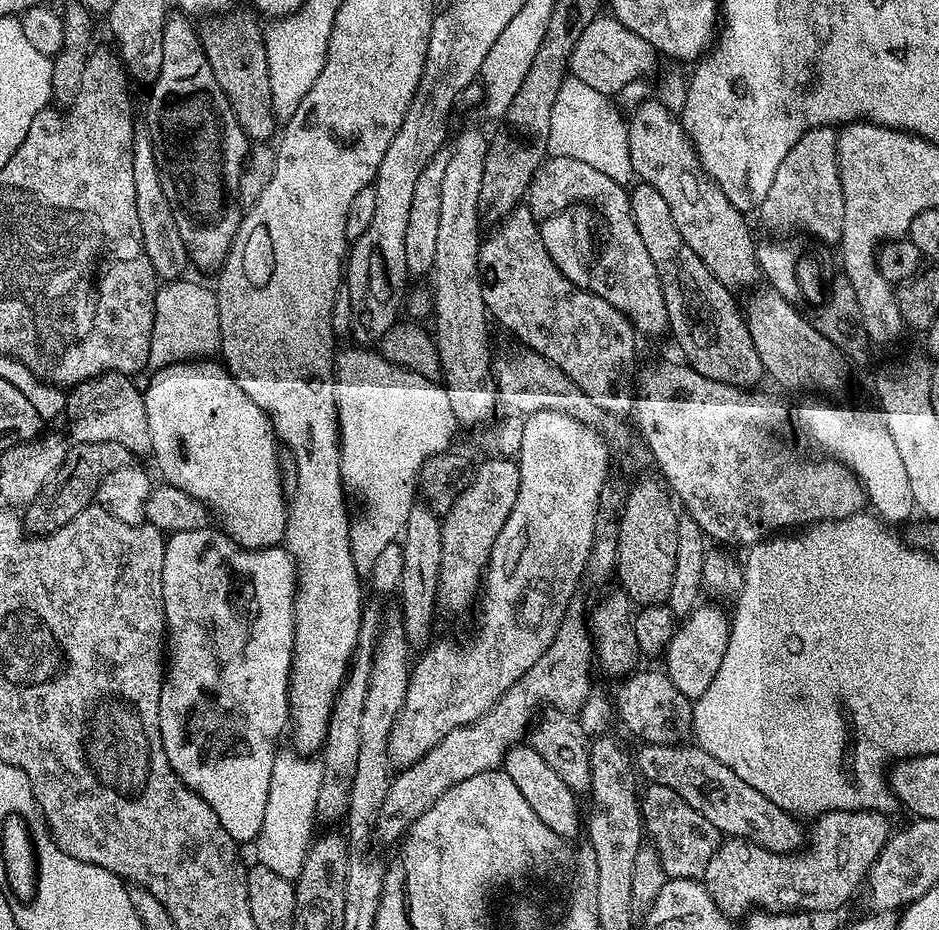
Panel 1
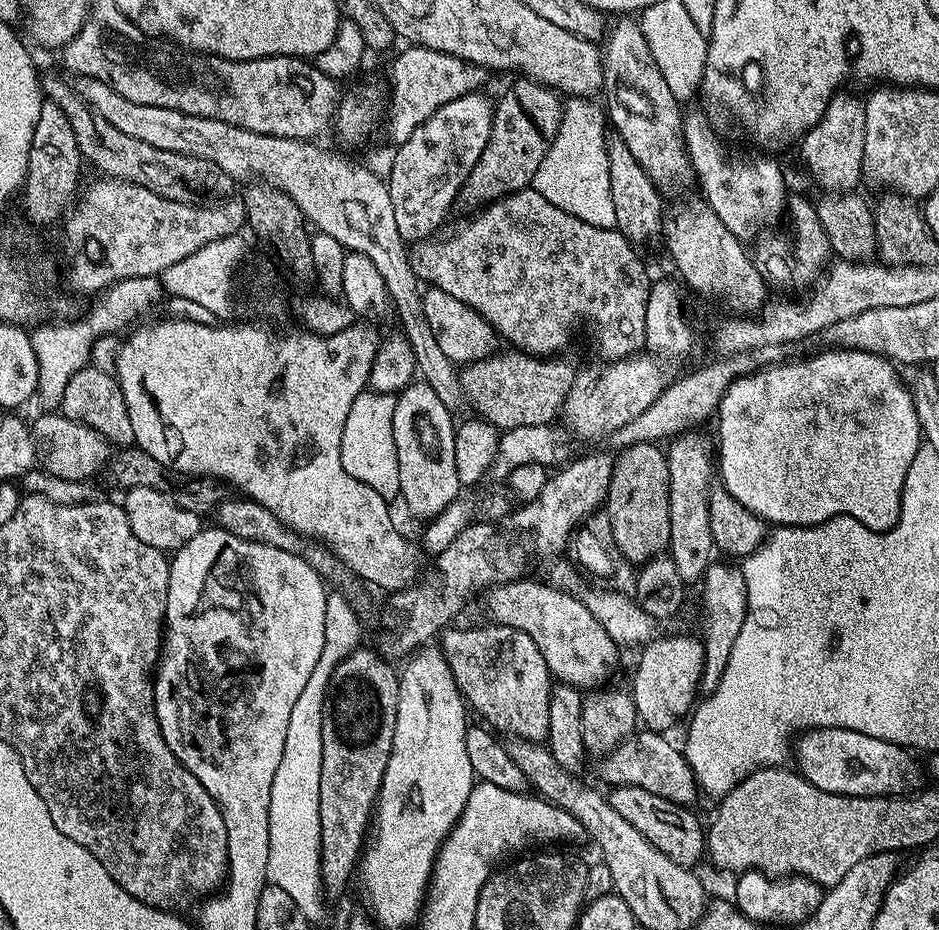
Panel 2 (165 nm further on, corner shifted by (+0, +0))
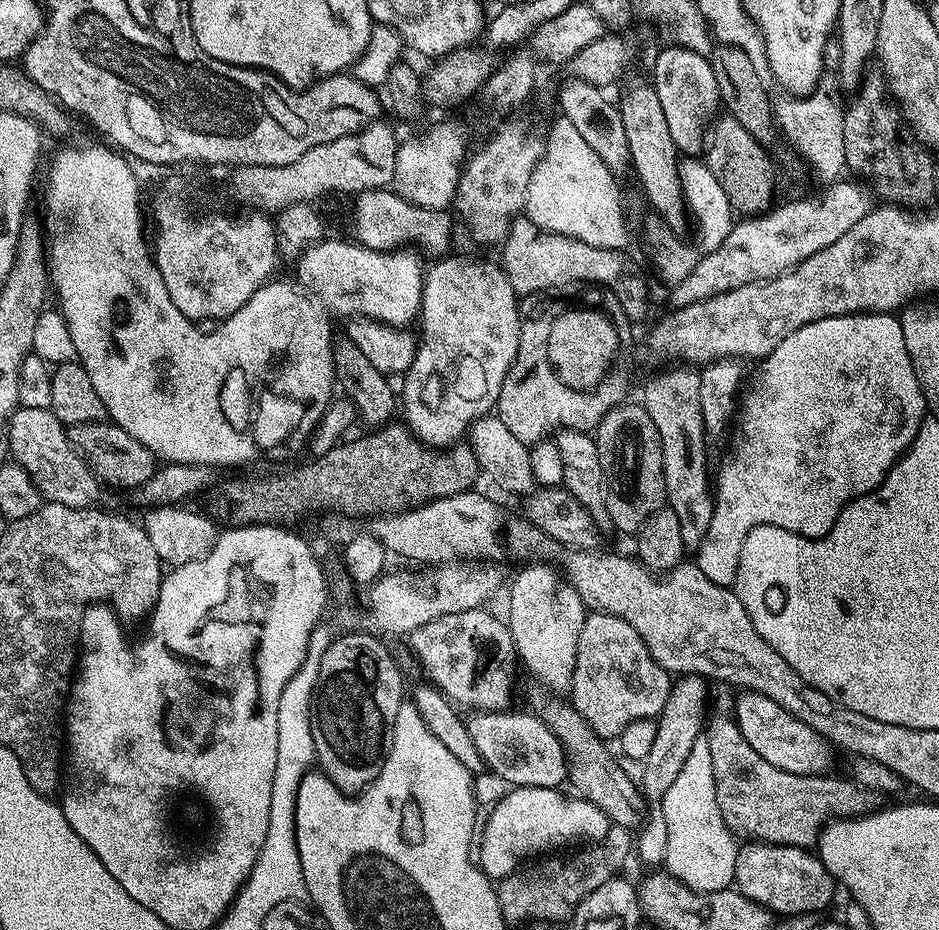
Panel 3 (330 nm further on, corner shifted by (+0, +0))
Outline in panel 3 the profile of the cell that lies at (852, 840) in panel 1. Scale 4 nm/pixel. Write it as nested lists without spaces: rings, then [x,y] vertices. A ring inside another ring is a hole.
[[[731,715],[716,716],[707,721],[706,727],[703,729],[702,740],[707,745],[709,752],[709,763],[712,766],[713,778],[716,780],[716,798],[717,809],[722,812],[722,818],[729,831],[736,838],[742,838],[748,842],[759,842],[761,844],[785,844],[786,846],[794,846],[795,848],[811,849],[815,845],[816,840],[820,837],[820,832],[824,828],[829,818],[847,818],[849,816],[863,816],[866,812],[874,812],[881,807],[882,800],[879,800],[874,793],[868,788],[863,788],[860,784],[855,784],[852,780],[835,780],[832,774],[822,776],[803,776],[802,774],[790,774],[786,770],[778,770],[778,766],[770,766],[770,762],[766,762],[766,758],[762,758],[762,754],[758,754],[758,750],[754,750],[754,746],[750,746],[750,742],[746,742],[746,738],[742,738],[742,730],[738,730],[735,719]]]

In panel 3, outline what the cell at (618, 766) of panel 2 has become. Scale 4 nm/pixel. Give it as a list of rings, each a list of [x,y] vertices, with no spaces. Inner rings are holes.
[[[476,710],[467,717],[468,733],[478,746],[478,754],[484,762],[484,767],[490,773],[493,772],[500,780],[505,780],[508,786],[518,788],[560,788],[568,779],[568,760],[564,757],[564,747],[558,742],[558,738],[548,729],[539,716],[528,712],[512,712],[513,710],[501,710],[488,712]]]

